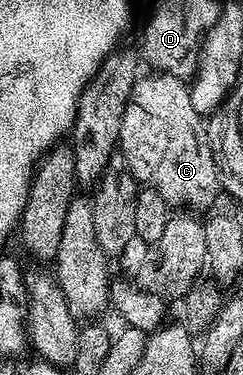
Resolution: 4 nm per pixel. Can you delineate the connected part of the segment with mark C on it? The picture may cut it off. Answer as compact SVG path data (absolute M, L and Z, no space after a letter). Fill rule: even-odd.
M164 73L142 74L131 89L131 97L127 101L127 109L123 113L121 126L120 154L125 156L129 170L138 180L154 183L161 189L160 194L170 204L201 203L205 195L213 195L219 191L219 163L215 158L215 147L209 144L209 135L205 132L206 120L195 111L189 96L190 88L186 80L176 79Z

